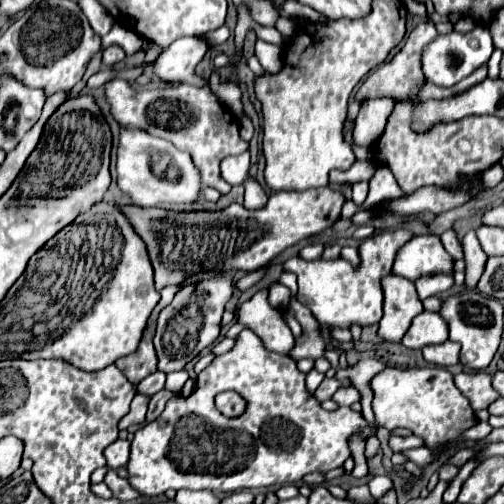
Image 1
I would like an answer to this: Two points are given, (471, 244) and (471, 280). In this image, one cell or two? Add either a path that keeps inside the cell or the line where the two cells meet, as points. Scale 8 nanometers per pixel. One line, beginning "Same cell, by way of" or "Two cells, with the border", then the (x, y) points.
Same cell, by way of (476, 262)

